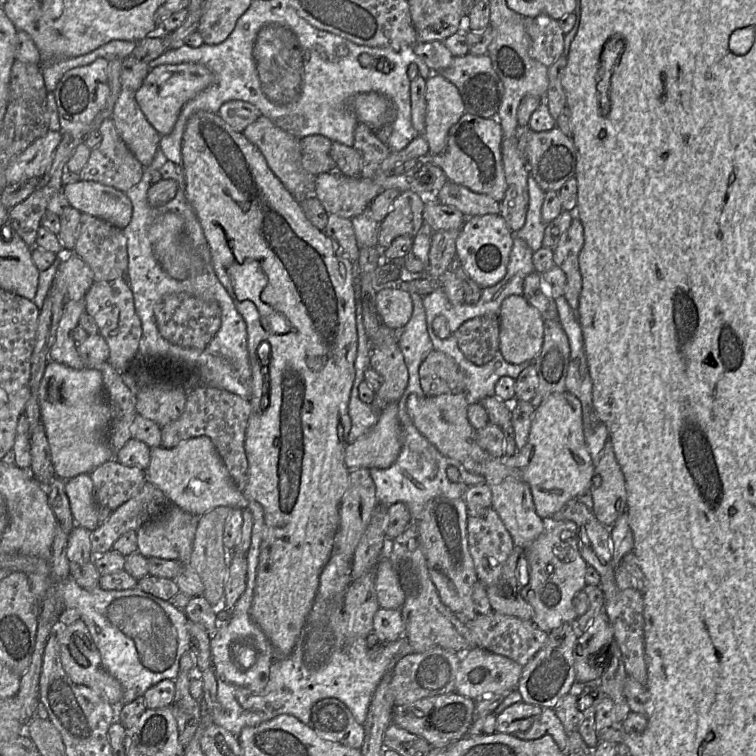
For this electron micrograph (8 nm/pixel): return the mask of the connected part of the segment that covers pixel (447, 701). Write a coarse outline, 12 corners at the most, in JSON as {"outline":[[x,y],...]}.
{"outline":[[451,692],[395,706],[392,723],[445,747],[468,735],[475,700]]}

